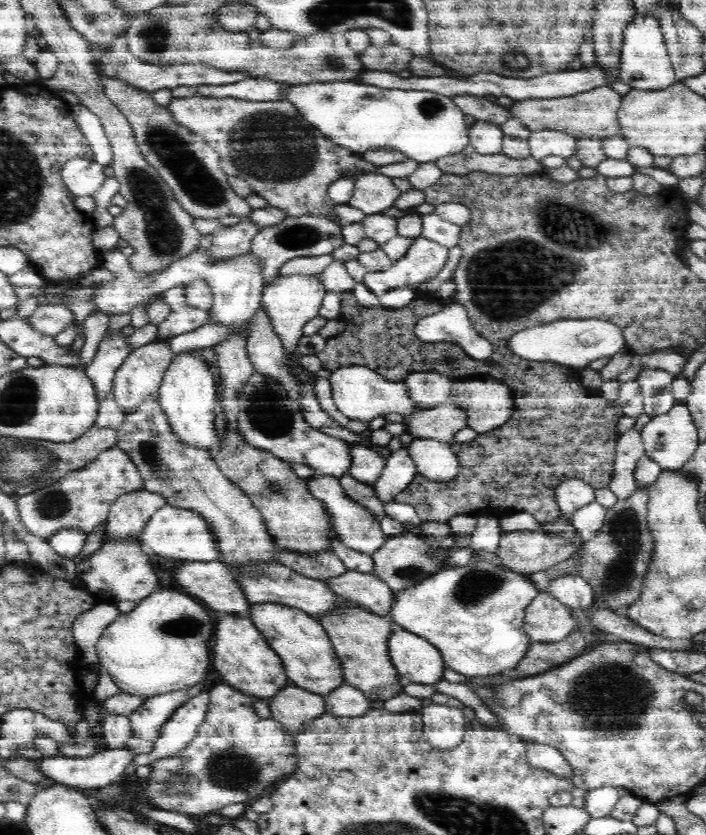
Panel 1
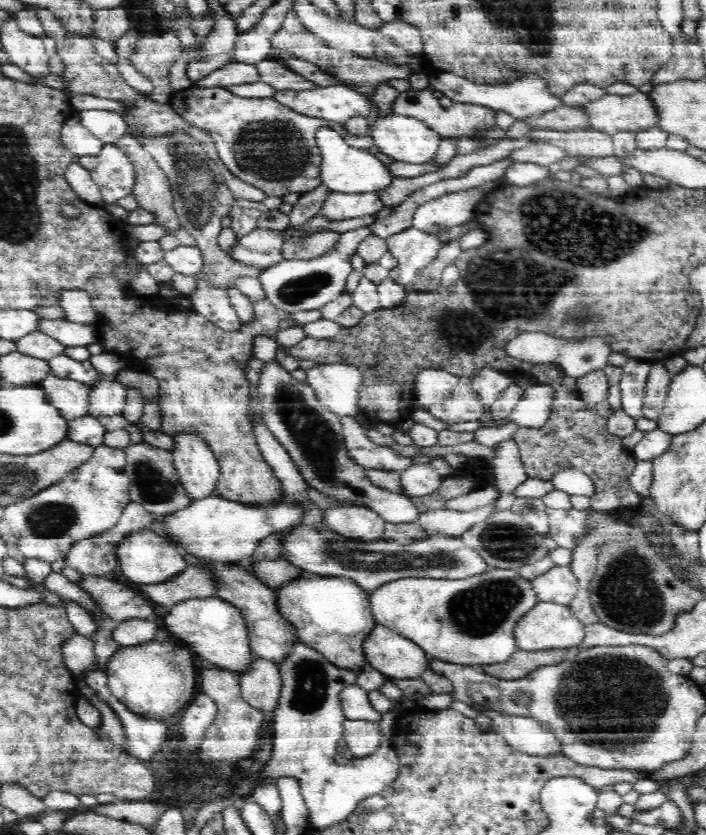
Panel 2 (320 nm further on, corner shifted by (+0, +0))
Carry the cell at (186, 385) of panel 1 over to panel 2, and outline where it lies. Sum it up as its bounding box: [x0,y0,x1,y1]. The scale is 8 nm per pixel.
[171,429,220,501]

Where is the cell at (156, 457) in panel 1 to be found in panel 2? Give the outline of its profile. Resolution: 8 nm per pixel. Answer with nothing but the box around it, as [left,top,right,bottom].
[126,442,194,516]

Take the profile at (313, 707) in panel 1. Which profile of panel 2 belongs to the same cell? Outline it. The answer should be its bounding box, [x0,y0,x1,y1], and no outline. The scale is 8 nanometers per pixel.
[238,657,282,712]

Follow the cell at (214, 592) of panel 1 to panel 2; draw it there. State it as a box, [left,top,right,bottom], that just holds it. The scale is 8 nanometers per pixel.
[117,528,191,584]

